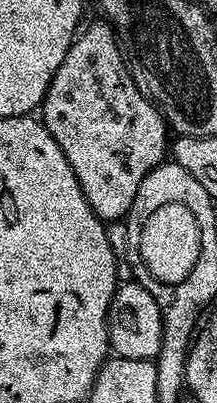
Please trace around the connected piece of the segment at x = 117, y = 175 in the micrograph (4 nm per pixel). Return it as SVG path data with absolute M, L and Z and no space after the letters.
M107 23L90 26L85 33L83 30L72 42L70 51L66 51L66 59L62 59L62 67L58 67L58 71L44 96L42 120L46 131L50 131L54 143L58 143L58 147L62 147L62 155L66 155L66 163L70 163L70 167L74 171L74 175L82 187L82 195L86 195L86 203L105 223L116 221L119 217L120 220L127 218L128 208L134 203L134 195L138 195L138 187L142 187L142 179L146 179L146 175L150 175L150 171L154 171L154 167L164 164L170 153L170 136L168 137L170 126L164 120L164 114L156 108L149 98L144 96L143 91L136 87L134 79L128 74L128 68L124 65L124 57L120 54L120 44L116 41L116 34L113 33L112 26Z

